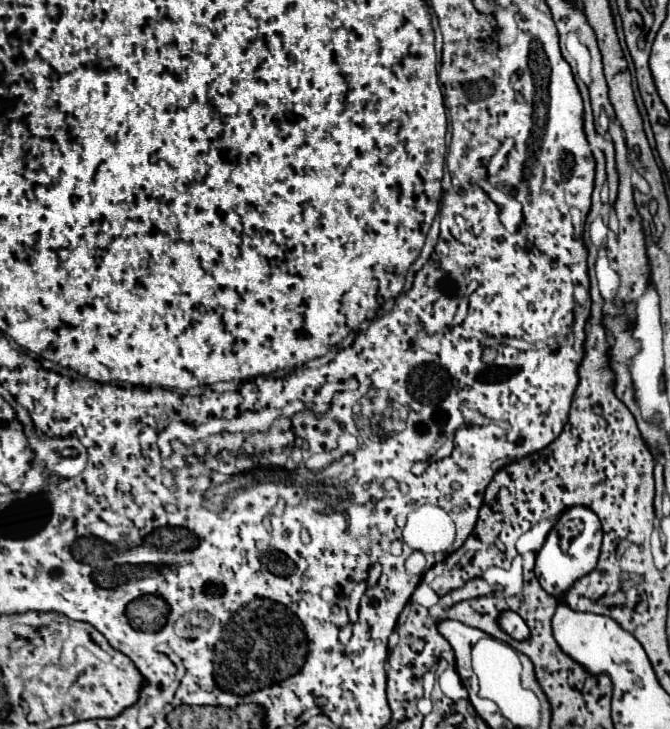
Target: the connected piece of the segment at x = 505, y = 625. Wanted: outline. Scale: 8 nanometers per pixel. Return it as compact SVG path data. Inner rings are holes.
M504 611L498 617L498 625L504 633L508 633L512 639L516 641L526 641L530 637L530 629L528 625L522 621L522 617L514 611Z

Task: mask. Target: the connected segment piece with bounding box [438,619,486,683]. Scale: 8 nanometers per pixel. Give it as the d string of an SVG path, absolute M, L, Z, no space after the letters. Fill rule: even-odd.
M446 619L438 625L438 631L448 639L448 643L454 649L454 657L456 657L456 671L460 675L460 679L466 683L466 667L470 667L470 657L466 655L466 651L470 651L474 647L476 641L480 641L482 637L486 637L484 631L468 627L460 621L452 621Z

